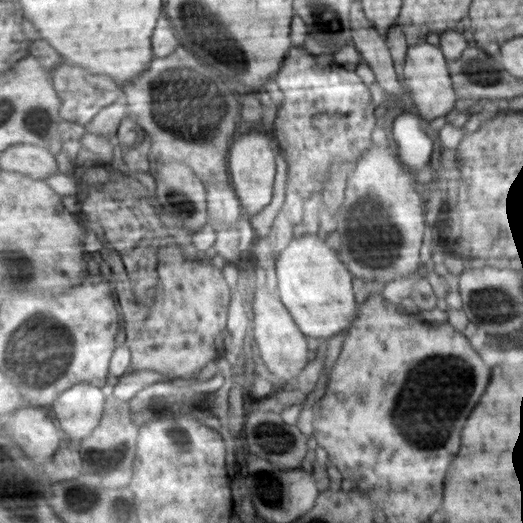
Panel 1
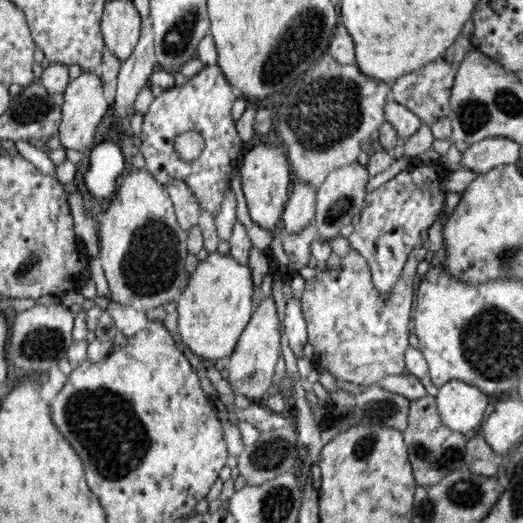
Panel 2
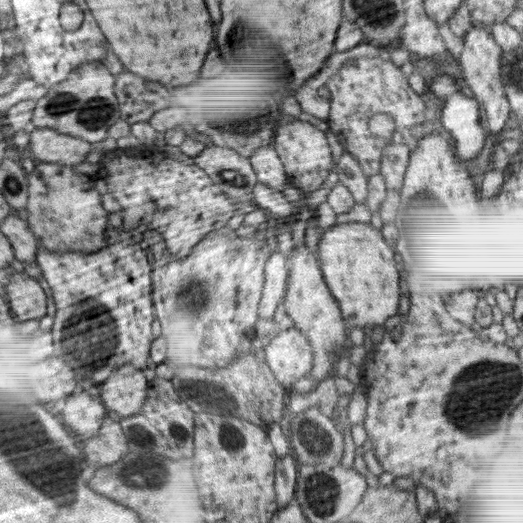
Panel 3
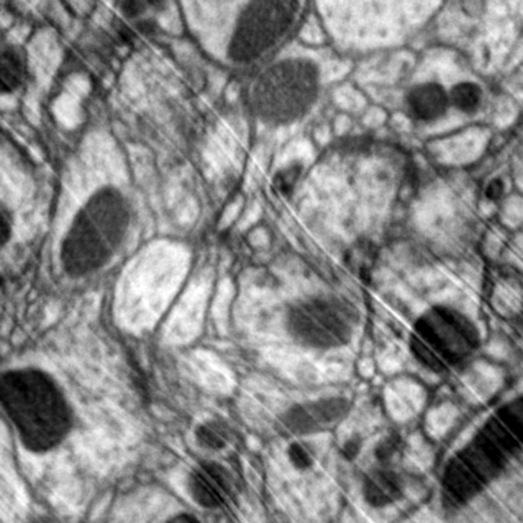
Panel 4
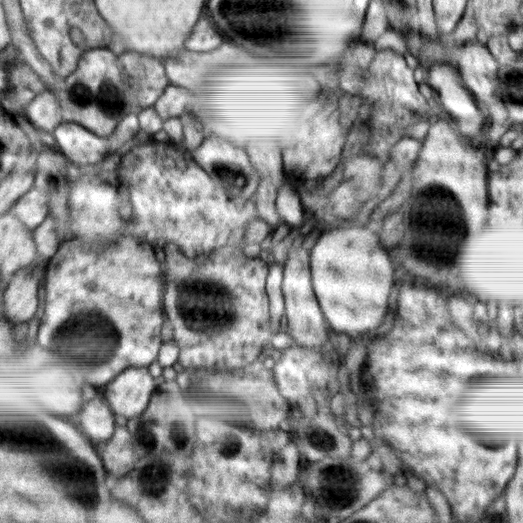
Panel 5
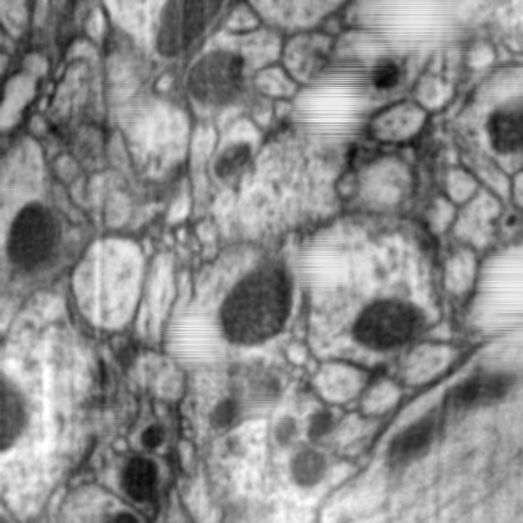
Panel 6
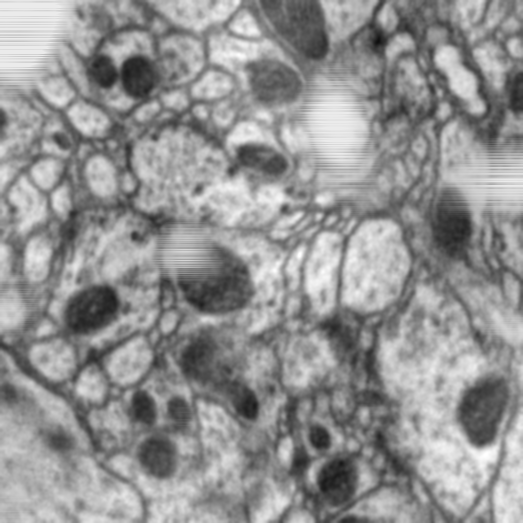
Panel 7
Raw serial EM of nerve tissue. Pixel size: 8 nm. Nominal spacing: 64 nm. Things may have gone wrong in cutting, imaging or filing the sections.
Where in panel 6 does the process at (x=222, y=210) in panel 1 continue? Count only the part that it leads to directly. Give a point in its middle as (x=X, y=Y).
(x=203, y=136)

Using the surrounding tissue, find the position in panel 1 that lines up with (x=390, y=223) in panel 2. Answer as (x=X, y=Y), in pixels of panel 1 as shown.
(x=132, y=220)

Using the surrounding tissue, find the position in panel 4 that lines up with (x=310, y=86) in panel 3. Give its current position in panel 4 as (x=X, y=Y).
(x=212, y=71)

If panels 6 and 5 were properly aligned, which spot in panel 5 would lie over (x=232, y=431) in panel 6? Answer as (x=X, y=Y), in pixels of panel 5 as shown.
(x=235, y=432)

